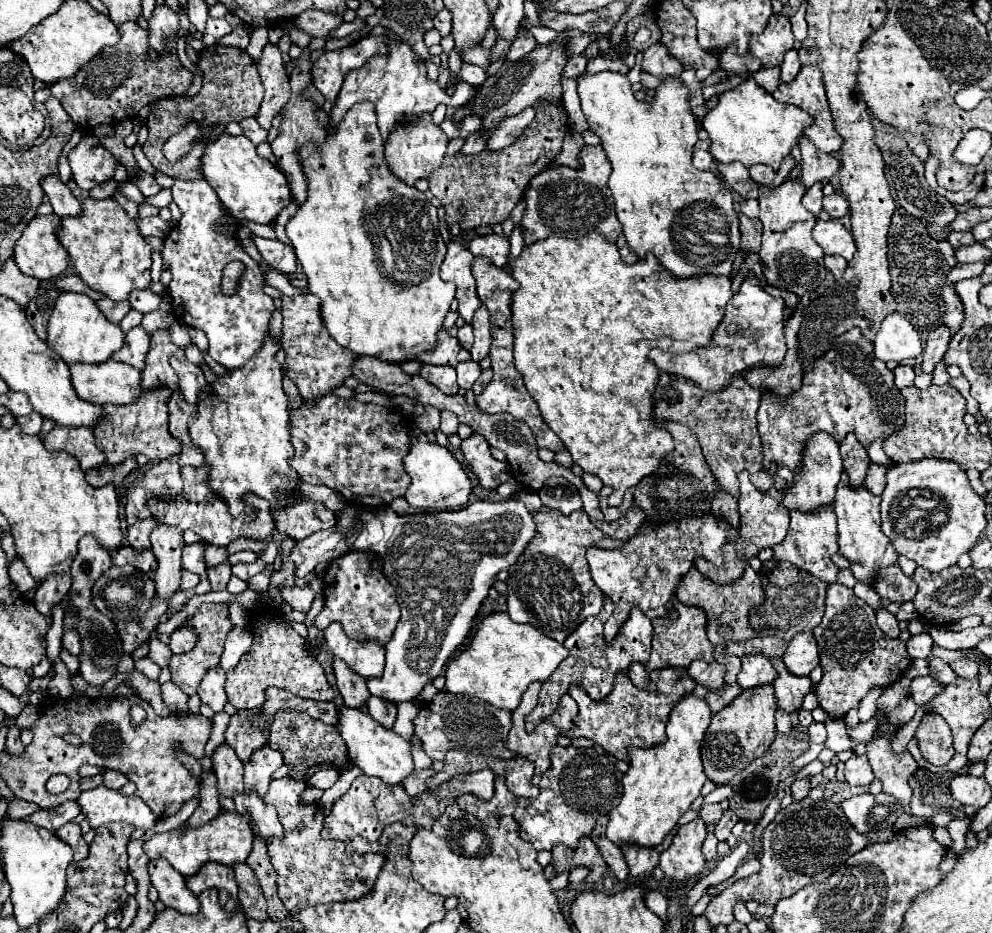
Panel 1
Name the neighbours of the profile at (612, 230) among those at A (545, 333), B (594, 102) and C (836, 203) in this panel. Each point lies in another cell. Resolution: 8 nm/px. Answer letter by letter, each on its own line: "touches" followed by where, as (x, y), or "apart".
A: touches (572, 238)
B: touches (609, 188)
C: apart

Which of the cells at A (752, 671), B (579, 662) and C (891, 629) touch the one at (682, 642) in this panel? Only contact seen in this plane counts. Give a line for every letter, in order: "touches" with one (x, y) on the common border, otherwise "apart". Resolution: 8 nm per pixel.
A: apart
B: touches (651, 636)
C: apart

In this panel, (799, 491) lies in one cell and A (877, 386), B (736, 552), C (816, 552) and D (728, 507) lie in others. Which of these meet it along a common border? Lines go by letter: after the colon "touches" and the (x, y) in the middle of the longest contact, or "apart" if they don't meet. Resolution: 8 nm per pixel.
A: touches (806, 446)
B: touches (781, 501)
C: touches (810, 512)
D: apart

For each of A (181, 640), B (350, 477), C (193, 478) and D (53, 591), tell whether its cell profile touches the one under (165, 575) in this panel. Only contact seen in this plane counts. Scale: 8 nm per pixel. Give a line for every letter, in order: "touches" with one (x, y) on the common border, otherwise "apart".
A: apart
B: apart
C: touches (170, 525)
D: apart

